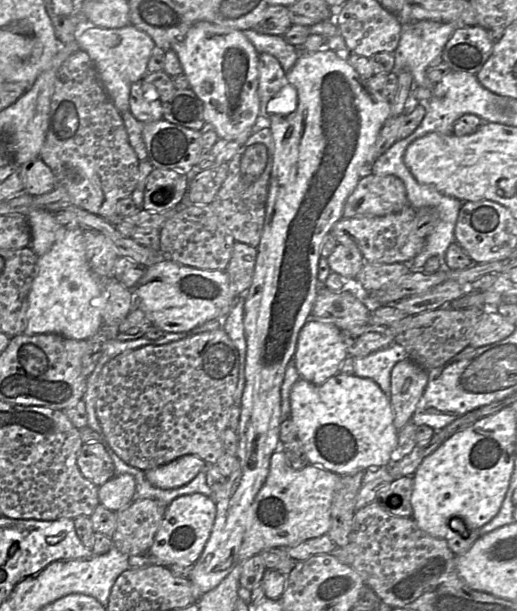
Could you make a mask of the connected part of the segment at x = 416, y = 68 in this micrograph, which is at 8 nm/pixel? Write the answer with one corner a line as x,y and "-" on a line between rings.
421,20
402,23
401,38
394,54
394,69
397,73
406,70
414,80
414,85
433,89
434,85
426,76
426,71
430,66
436,66
442,62
442,51
457,29
454,23
439,22
433,20

